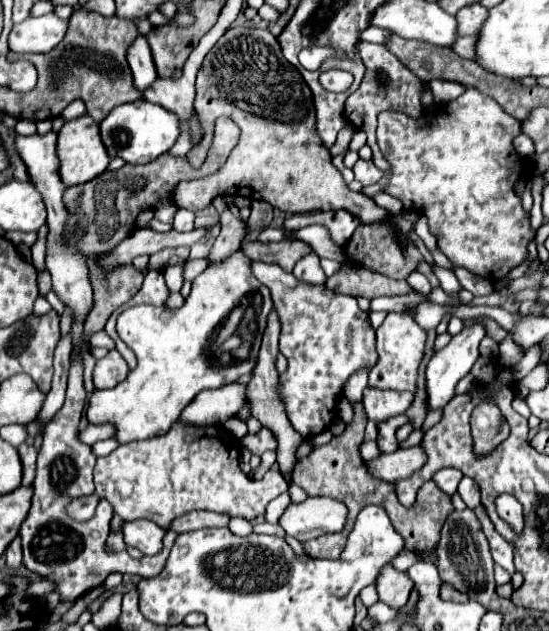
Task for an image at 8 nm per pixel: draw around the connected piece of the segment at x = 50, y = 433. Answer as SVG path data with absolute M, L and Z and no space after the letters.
M73 359L71 363L71 371L69 371L69 385L67 385L67 397L65 397L65 403L63 407L57 411L57 415L45 425L45 431L43 431L43 445L39 449L39 457L37 457L37 477L35 477L35 495L33 495L33 505L31 505L31 511L25 519L25 523L21 525L21 531L19 531L19 537L21 537L21 549L23 549L23 565L41 575L43 579L47 581L53 581L55 585L55 591L59 593L61 601L75 601L79 599L81 595L85 595L87 591L99 587L109 573L135 573L135 575L141 575L141 577L155 577L163 571L165 563L167 563L167 557L169 557L169 551L177 539L177 531L169 531L165 535L165 541L163 541L163 551L159 553L159 557L141 557L141 559L133 559L127 551L109 551L107 549L107 535L109 535L109 523L111 523L111 517L113 517L113 509L111 509L111 503L101 499L99 505L97 505L97 511L95 511L95 517L89 519L89 521L73 521L67 513L65 513L65 507L67 503L73 499L73 497L79 497L79 495L91 495L95 491L95 483L93 483L93 467L95 467L95 455L91 451L91 445L85 445L79 441L79 421L81 421L81 415L83 415L83 409L85 409L85 401L87 401L87 393L83 389L83 359Z

